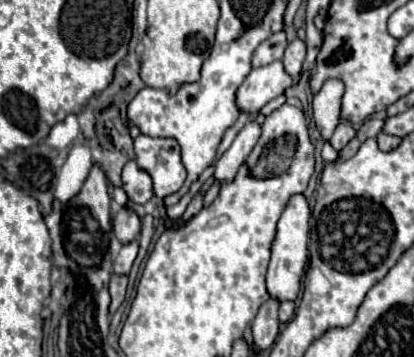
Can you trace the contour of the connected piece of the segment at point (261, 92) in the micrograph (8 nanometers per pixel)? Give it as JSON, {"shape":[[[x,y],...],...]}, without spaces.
{"shape":[[[279,60],[261,68],[253,68],[239,86],[235,104],[239,104],[239,112],[259,112],[269,100],[281,96],[291,82],[291,76],[283,70]]]}

